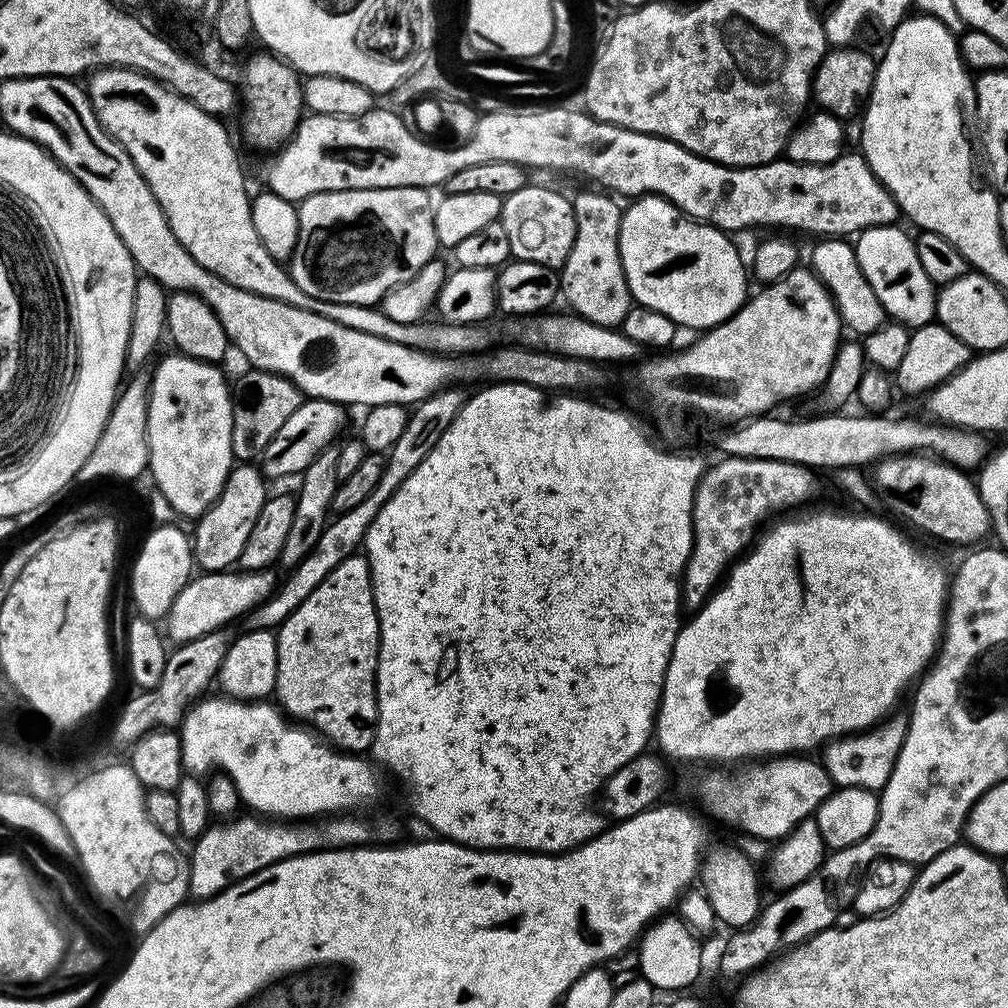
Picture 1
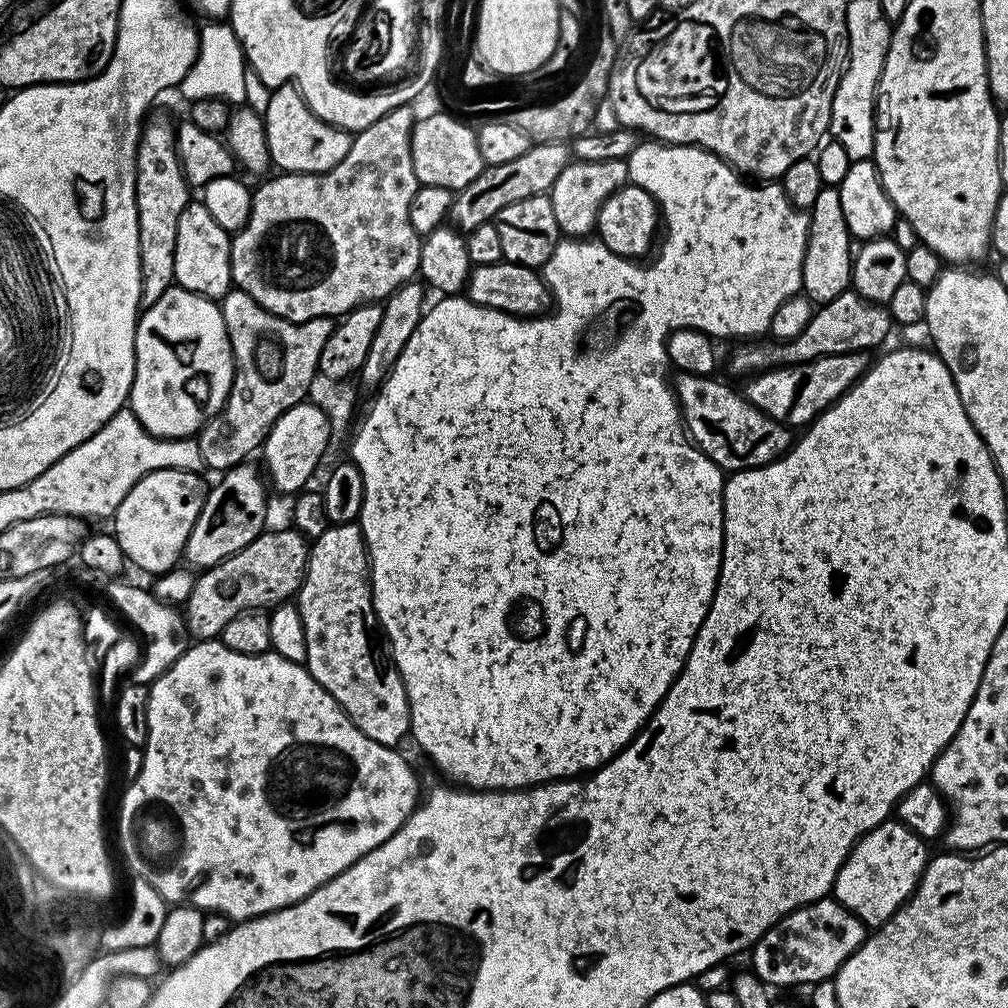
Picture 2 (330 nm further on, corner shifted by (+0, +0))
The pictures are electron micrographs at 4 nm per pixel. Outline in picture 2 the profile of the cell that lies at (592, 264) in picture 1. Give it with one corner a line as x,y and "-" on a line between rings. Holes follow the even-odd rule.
573,159
554,182
550,195
554,206
554,218
558,218
561,233
568,238
584,238
597,227
596,219
604,200
612,192
629,183
627,160
610,162
586,162

